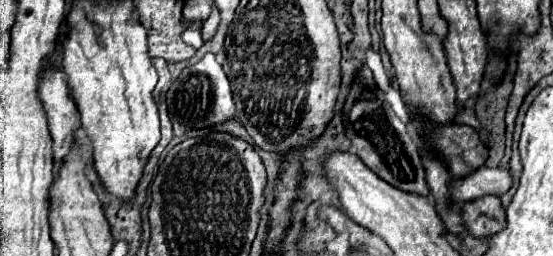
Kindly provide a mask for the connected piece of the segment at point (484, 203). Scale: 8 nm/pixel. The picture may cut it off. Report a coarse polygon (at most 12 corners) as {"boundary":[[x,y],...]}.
{"boundary":[[498,196],[462,204],[462,220],[472,236],[504,228]]}

